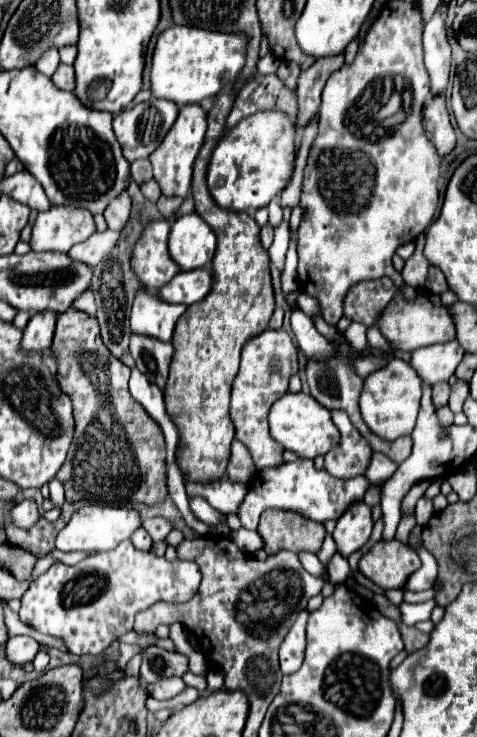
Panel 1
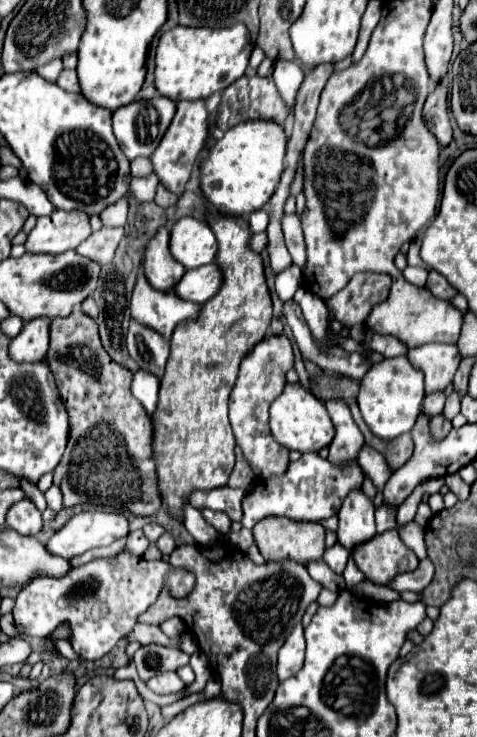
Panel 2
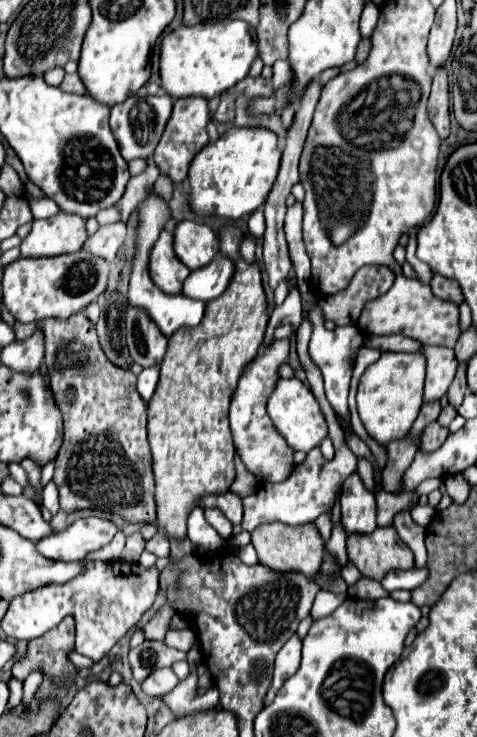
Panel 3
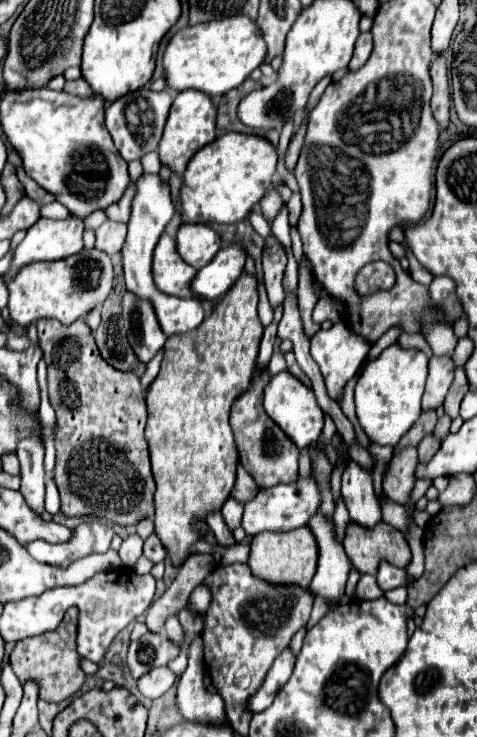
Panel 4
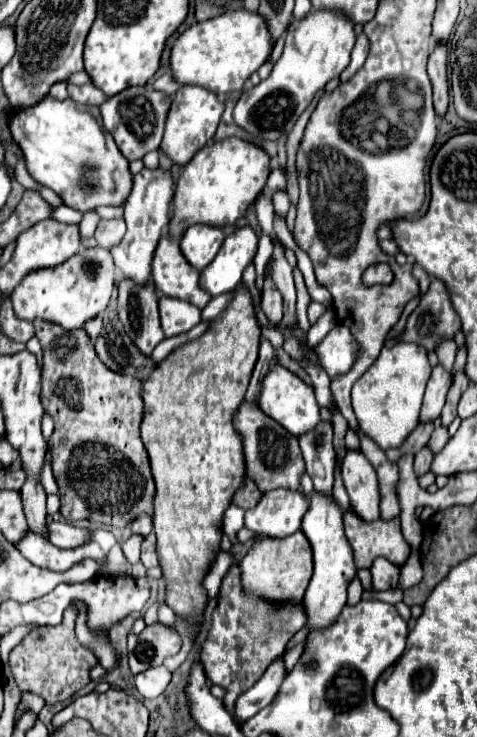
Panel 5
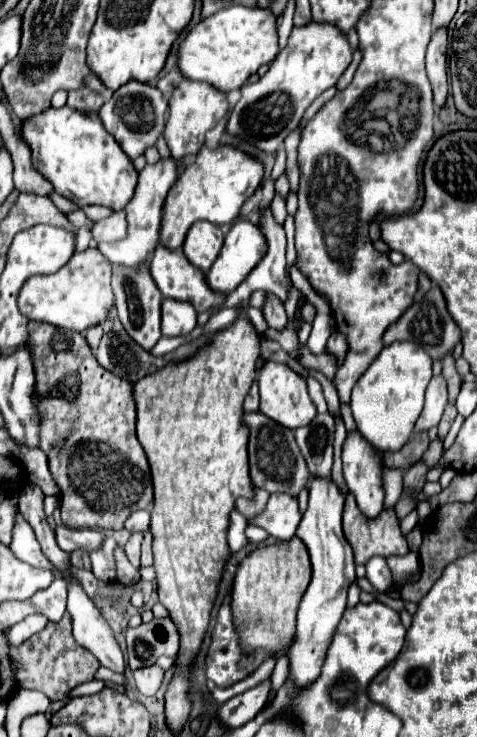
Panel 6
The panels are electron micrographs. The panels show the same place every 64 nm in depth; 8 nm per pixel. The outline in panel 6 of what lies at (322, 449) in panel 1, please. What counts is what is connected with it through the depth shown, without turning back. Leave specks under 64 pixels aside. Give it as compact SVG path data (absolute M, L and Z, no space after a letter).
M272 360L264 362L258 374L258 388L260 388L260 412L290 430L310 424L312 416L316 416L316 406L308 396L306 380L286 364L272 362Z

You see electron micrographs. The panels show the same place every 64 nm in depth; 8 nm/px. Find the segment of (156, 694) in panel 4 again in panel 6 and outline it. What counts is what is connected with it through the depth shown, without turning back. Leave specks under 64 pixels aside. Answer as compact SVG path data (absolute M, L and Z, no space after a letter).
M144 666L144 668L134 670L136 686L144 696L154 696L156 694L156 690L162 682L162 676L164 676L164 670L160 666Z

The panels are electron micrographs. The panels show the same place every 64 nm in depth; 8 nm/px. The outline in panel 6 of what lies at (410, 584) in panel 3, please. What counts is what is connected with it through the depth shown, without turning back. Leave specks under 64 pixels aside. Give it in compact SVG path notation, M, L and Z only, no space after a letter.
M374 556L366 562L366 578L380 592L384 592L388 588L388 580L392 580L392 578L388 574L388 564L382 556Z

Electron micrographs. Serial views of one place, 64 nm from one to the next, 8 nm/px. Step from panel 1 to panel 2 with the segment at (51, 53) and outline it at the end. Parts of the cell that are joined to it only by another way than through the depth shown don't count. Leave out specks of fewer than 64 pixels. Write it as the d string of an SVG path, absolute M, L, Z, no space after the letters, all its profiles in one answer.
M52 60L50 64L46 64L46 66L40 68L40 74L42 74L48 82L56 82L58 76L60 76L60 72L62 72L62 60Z

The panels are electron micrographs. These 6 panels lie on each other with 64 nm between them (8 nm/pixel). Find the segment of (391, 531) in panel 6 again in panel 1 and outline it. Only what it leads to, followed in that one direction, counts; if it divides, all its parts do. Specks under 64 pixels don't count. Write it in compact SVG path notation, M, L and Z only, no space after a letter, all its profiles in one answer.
M378 540L358 562L358 570L378 588L402 588L404 580L420 568L418 554L400 540Z

